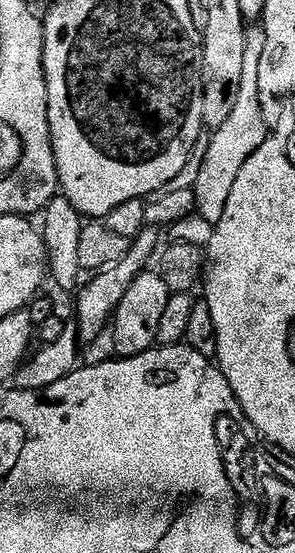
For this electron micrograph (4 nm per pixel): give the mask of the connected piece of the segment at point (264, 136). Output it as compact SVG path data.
M246 27L245 49L243 50L243 79L239 86L239 99L235 102L233 112L227 117L227 122L223 122L223 126L212 129L207 156L203 160L203 166L200 167L199 178L196 179L192 188L197 203L196 215L207 218L207 222L211 222L213 225L219 222L219 218L223 218L223 210L227 206L231 186L235 186L235 178L239 178L239 170L243 170L243 162L247 162L247 158L251 158L251 154L255 154L255 150L259 150L259 146L263 146L263 142L270 139L271 136L268 122L263 114L263 106L259 102L259 58L263 54L264 45L264 27Z

